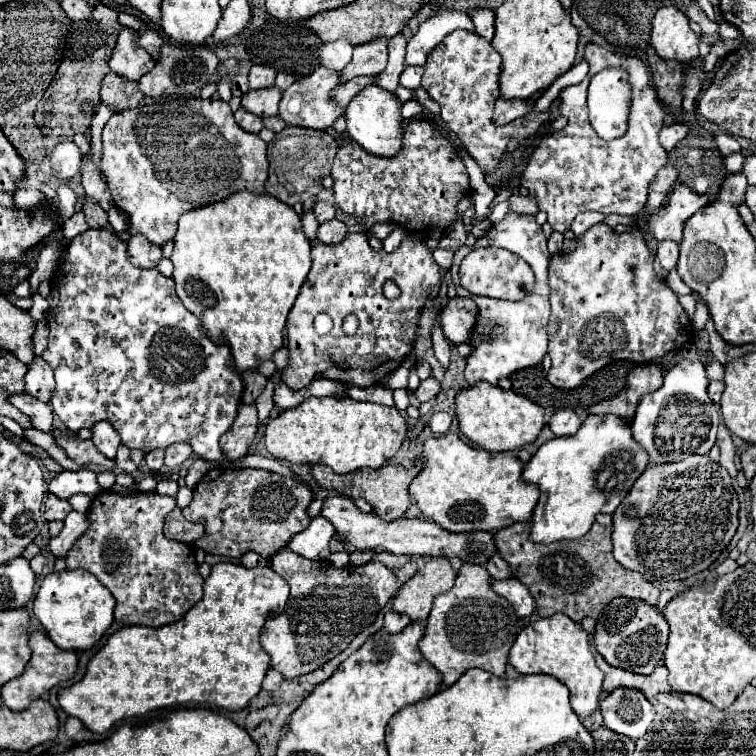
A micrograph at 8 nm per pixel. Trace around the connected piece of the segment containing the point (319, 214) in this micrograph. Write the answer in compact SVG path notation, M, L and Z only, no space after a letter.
M318 200L318 202L314 204L314 214L316 214L316 220L318 220L320 224L322 224L322 222L328 222L328 220L332 220L332 218L336 216L336 206Z

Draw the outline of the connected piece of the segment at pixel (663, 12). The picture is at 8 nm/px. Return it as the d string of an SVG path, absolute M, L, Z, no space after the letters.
M662 6L654 14L650 44L664 60L688 64L698 58L698 36L692 32L686 14L676 6Z

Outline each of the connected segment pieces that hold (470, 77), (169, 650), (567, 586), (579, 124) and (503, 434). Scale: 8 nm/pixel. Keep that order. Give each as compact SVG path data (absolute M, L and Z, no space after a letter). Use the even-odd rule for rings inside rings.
M454 30L448 34L426 58L422 88L428 96L440 104L440 116L448 124L448 128L458 136L464 144L466 152L480 166L482 174L488 176L496 170L500 156L504 154L510 140L518 140L518 144L526 144L528 138L536 136L546 124L550 124L552 114L546 112L530 112L522 118L512 120L508 126L496 126L492 120L494 102L500 96L498 72L502 68L502 60L494 46L482 36L466 30Z
M220 562L212 566L210 576L204 580L202 600L178 622L160 628L126 626L114 632L90 660L86 676L70 688L60 690L60 708L68 716L80 718L84 726L96 734L108 732L124 718L188 702L216 704L230 712L242 710L260 692L260 684L270 668L270 656L260 646L260 630L270 616L278 616L284 610L286 600L288 584L270 566L248 570L242 564Z
M518 522L502 528L496 532L496 544L500 556L510 564L514 578L526 584L534 596L538 616L546 618L562 612L574 622L582 622L586 616L598 618L598 614L618 596L638 598L656 606L660 594L658 588L640 572L628 570L614 560L610 528L594 522L586 536L578 540L560 540L558 544L532 542L530 528L530 522Z
M588 44L584 56L590 62L588 76L580 84L564 88L560 94L560 112L568 118L568 124L560 132L540 140L522 174L522 186L528 188L530 196L538 200L538 208L548 214L548 222L556 232L566 232L576 214L588 210L626 216L640 212L648 198L650 178L654 178L654 172L668 162L666 150L658 142L666 110L654 92L648 66L636 56L618 56L598 44ZM608 66L626 68L632 84L628 132L610 142L602 140L594 132L586 108L586 88L590 78Z
M478 382L474 386L466 386L456 396L456 416L462 434L476 446L492 452L520 450L526 444L532 444L542 426L544 426L544 410L520 396L512 390L502 390L500 386L492 386L488 382Z

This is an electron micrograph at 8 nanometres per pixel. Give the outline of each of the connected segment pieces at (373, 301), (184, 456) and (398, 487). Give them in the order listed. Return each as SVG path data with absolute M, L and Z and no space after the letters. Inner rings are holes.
M364 232L348 234L342 244L312 246L312 268L300 288L300 294L288 314L288 350L290 362L280 372L280 380L294 392L306 388L312 380L326 378L358 388L376 386L384 376L394 372L412 352L418 322L428 298L440 294L440 268L432 258L432 250L406 234L396 252L386 254L370 248ZM386 280L396 282L400 296L388 300L382 292ZM316 314L328 314L334 322L332 330L320 336L314 330ZM348 314L358 318L356 334L346 334L342 322Z
M180 442L180 444L174 444L170 448L166 448L166 458L164 458L164 464L170 466L170 468L178 468L184 460L188 460L192 454L192 446L186 444L186 442Z
M416 462L412 468L402 468L398 464L384 464L378 470L354 470L354 472L344 474L344 476L342 474L334 474L332 468L326 468L322 464L312 466L312 476L316 478L316 482L322 488L334 490L334 492L350 496L350 498L364 498L372 506L372 510L378 516L382 516L384 520L402 518L404 512L410 508L412 500L410 500L410 494L408 494L408 486L418 476L418 472L422 472L422 464L420 462Z

